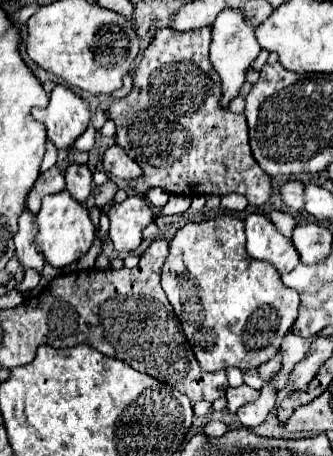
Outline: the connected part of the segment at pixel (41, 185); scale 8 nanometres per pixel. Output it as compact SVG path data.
M52 166L48 172L42 172L40 178L36 180L36 186L32 188L30 196L28 196L28 208L32 212L40 210L40 200L46 194L54 194L54 192L62 192L64 190L64 174L58 166Z

